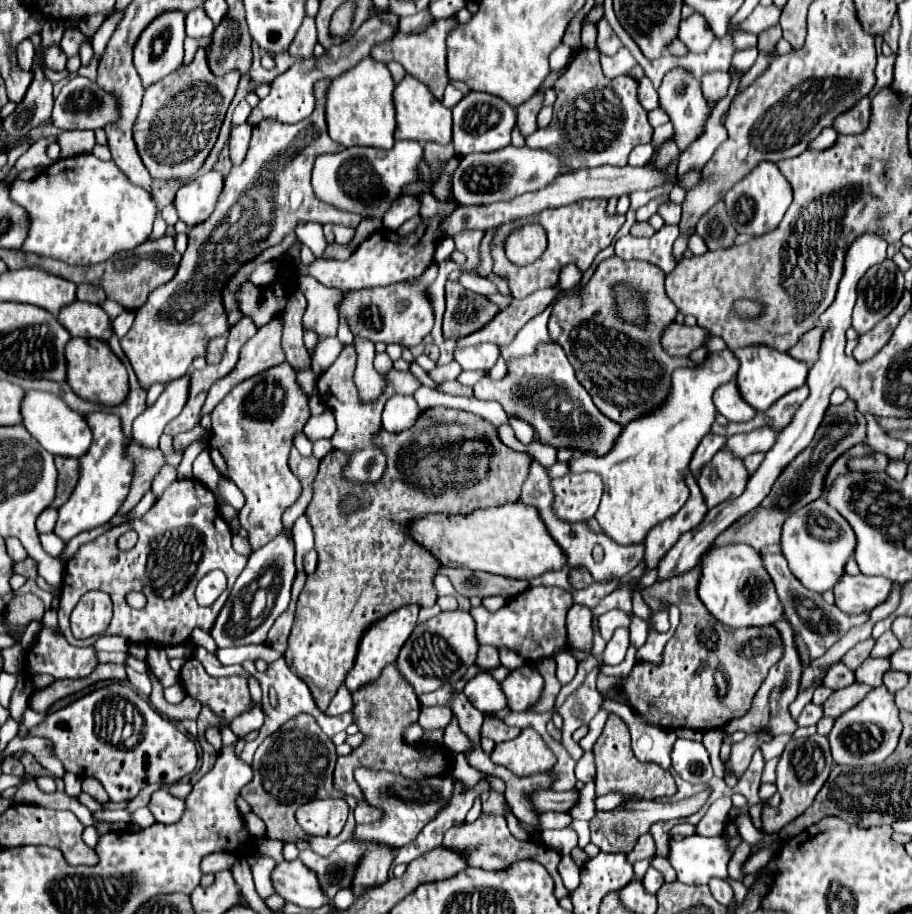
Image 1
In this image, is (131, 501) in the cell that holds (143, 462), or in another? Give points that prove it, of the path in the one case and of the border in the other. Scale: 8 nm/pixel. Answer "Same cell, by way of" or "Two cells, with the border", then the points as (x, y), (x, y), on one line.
Same cell, by way of (138, 482)

